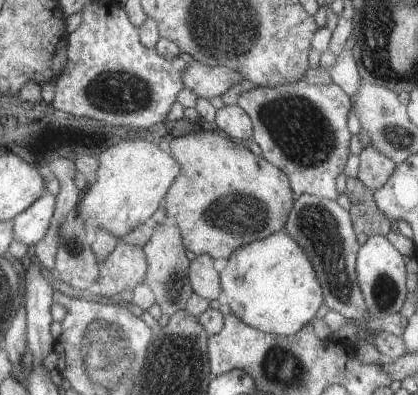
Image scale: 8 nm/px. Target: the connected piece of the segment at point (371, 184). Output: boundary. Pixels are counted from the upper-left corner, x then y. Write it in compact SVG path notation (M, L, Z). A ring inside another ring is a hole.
M373 144L363 148L358 167L359 178L369 189L375 191L391 177L396 163L381 153Z

